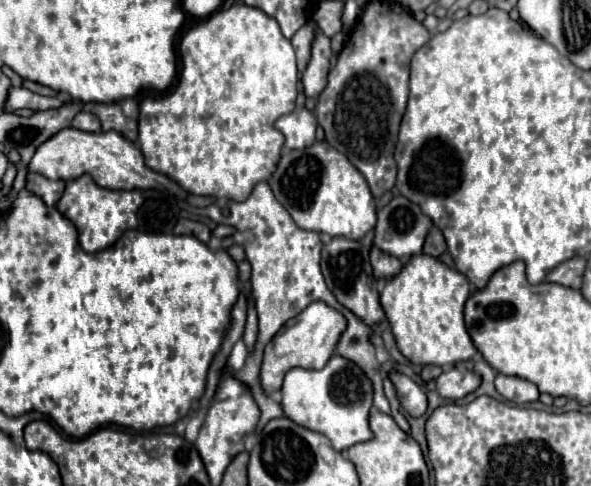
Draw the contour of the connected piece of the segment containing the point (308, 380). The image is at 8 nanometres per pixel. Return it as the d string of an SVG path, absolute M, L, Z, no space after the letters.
M335 354L321 370L291 368L285 374L281 392L283 392L281 408L285 416L295 424L301 424L303 428L325 434L337 452L343 452L353 444L367 442L373 438L373 432L369 428L373 384L355 362Z

